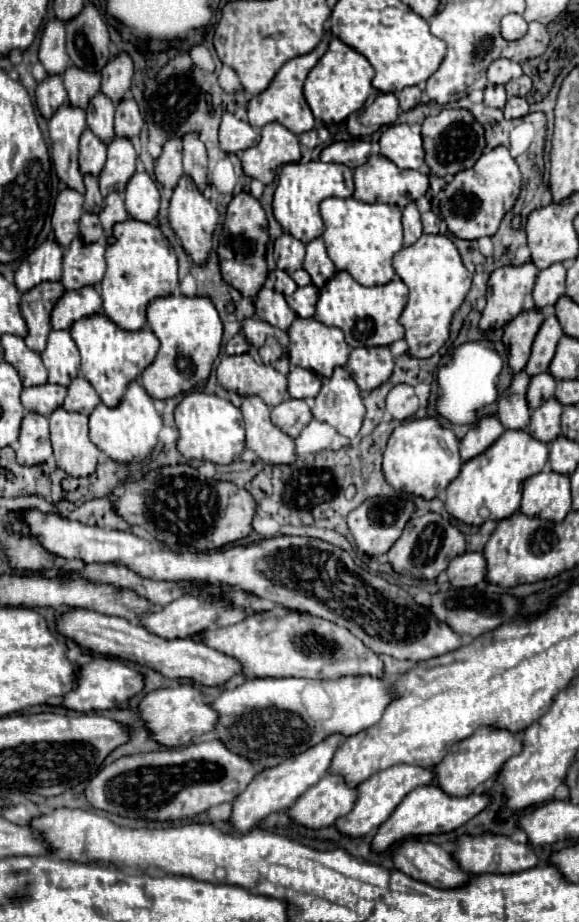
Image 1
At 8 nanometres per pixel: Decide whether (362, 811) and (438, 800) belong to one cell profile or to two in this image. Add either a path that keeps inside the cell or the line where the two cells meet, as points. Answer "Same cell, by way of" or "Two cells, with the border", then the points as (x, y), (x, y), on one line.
Two cells, with the border (374, 832), (378, 831), (379, 826), (389, 819), (393, 810), (397, 808), (409, 792), (412, 792), (415, 788), (435, 782)

